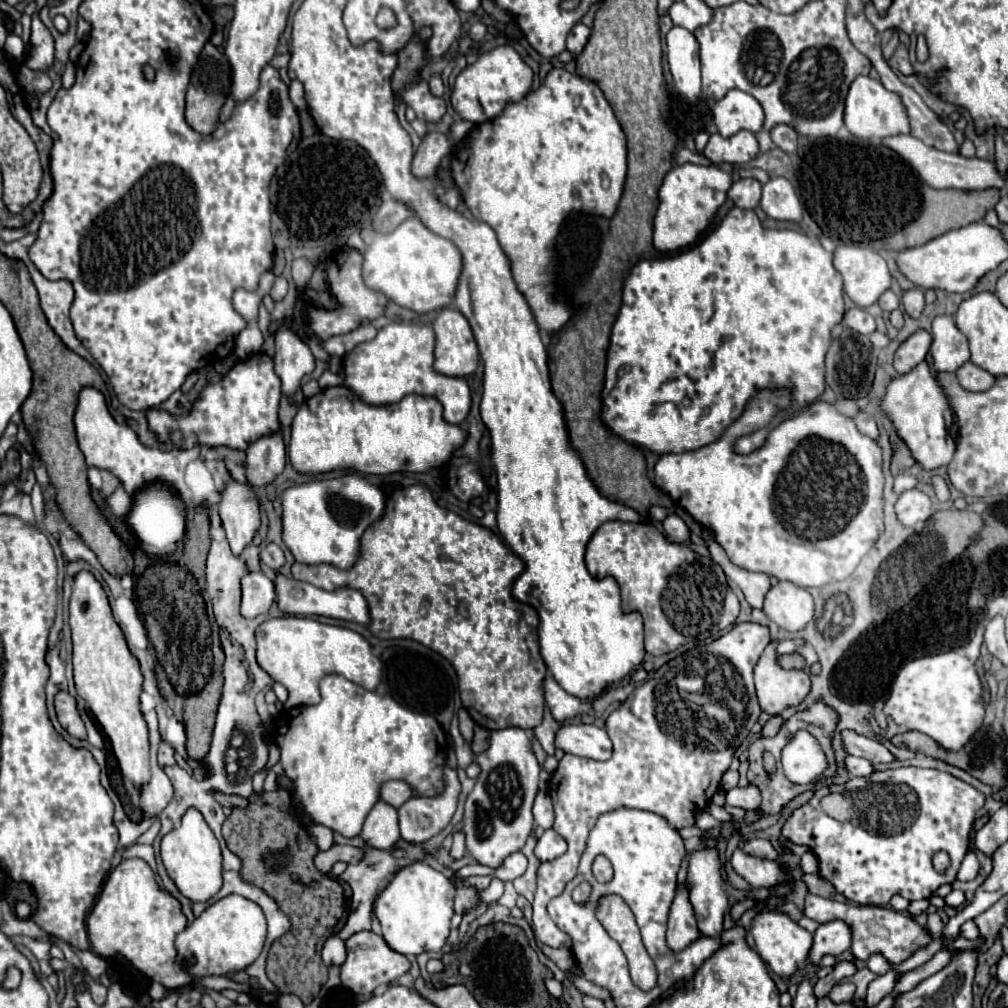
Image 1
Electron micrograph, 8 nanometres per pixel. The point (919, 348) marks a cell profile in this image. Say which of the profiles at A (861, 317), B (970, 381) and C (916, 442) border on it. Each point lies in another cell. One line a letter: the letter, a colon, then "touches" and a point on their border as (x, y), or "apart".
A: apart
B: apart
C: touches (912, 368)

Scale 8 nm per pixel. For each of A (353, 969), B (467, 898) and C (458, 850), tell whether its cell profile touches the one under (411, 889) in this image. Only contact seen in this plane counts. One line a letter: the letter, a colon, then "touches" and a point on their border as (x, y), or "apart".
A: touches (392, 947)
B: touches (453, 900)
C: apart

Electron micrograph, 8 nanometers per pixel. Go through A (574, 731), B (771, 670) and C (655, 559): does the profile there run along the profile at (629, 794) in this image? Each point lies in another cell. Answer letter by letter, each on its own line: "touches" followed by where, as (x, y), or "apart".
A: touches (591, 757)
B: touches (753, 675)
C: touches (721, 634)

